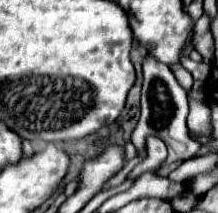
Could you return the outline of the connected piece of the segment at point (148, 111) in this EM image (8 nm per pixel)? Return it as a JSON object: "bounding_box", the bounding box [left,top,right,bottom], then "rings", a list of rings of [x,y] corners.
{"bounding_box":[131,57,201,163],"rings":[[[151,57],[145,59],[143,63],[143,91],[141,91],[141,117],[139,123],[131,135],[133,143],[137,149],[145,145],[145,139],[149,135],[155,135],[165,141],[169,149],[169,163],[177,159],[193,159],[197,157],[201,145],[189,139],[189,129],[187,129],[187,115],[189,115],[189,105],[187,105],[187,91],[177,83],[173,77],[171,69],[165,63],[159,63]]]}

